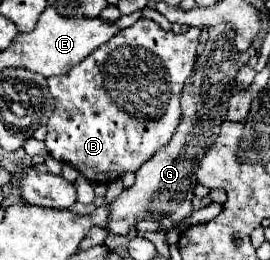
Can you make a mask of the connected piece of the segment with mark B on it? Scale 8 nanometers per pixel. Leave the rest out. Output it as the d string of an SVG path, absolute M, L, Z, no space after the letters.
M139 18L133 26L115 34L105 46L99 46L85 62L73 66L63 76L47 78L49 92L55 98L55 112L47 122L47 150L55 160L71 164L87 180L109 184L127 172L137 172L159 148L167 146L181 120L181 86L195 64L195 48L201 28L173 34L161 30L153 20Z

